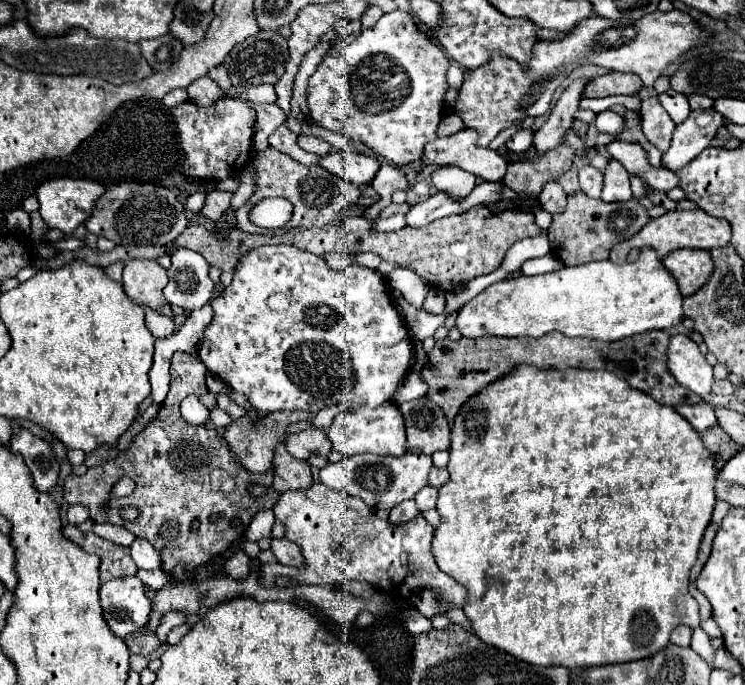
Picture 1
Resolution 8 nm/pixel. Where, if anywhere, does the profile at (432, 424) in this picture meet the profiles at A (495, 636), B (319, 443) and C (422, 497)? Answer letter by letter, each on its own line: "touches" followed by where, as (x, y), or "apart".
A: touches (449, 436)
B: apart
C: apart

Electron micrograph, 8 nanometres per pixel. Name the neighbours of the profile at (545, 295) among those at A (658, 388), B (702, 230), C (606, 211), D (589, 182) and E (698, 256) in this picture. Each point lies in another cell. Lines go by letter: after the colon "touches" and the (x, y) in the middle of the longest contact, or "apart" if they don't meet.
A: touches (565, 335)
B: touches (654, 250)
C: touches (586, 262)
D: apart
E: touches (674, 277)

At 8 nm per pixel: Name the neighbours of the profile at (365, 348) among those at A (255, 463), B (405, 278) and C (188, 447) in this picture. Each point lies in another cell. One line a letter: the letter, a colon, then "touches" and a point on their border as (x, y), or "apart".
A: touches (290, 411)
B: touches (388, 283)
C: touches (202, 362)

